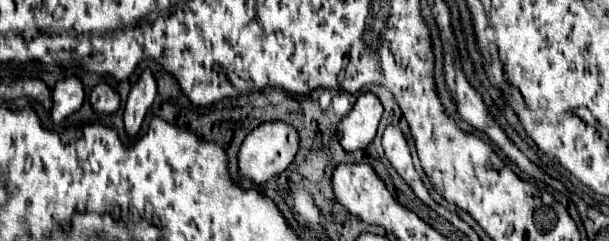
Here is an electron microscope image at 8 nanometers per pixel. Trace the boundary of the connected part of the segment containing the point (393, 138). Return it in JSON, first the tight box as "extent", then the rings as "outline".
{"extent":[383,125,433,205],"outline":[[[387,125],[385,133],[383,133],[383,149],[385,149],[387,159],[393,163],[397,173],[405,179],[405,183],[417,193],[417,197],[421,201],[425,201],[427,205],[433,205],[433,199],[431,199],[427,187],[423,185],[421,177],[415,171],[411,153],[409,153],[409,143],[399,127]]]}

